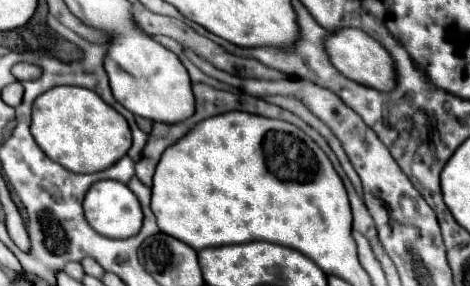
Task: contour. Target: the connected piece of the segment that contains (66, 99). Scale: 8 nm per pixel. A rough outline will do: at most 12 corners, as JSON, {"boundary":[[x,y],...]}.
{"boundary":[[57,86],[32,137],[72,173],[122,159],[132,133],[94,91]]}

